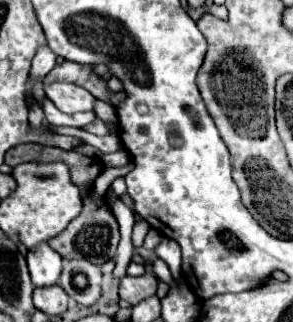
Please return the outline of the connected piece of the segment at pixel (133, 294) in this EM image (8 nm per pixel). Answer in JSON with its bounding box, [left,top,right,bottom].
[119,272,157,306]

